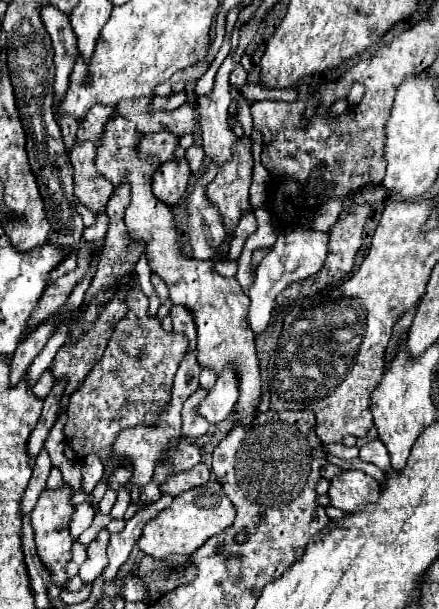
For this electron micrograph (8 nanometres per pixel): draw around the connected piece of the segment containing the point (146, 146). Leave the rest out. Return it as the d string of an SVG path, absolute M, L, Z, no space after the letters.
M167 130L157 132L157 134L147 134L139 142L139 156L141 156L141 160L159 158L161 162L165 162L165 160L173 158L177 144L179 144L179 136L175 136Z

